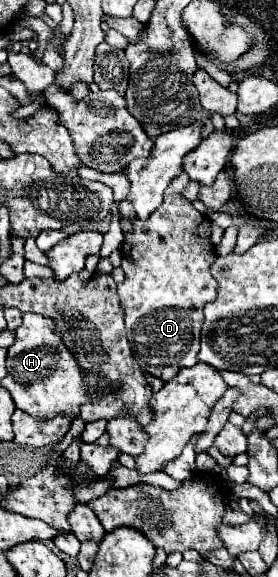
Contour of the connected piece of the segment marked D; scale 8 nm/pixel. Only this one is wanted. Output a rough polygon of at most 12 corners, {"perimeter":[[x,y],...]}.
{"perimeter":[[187,172],[145,220],[119,204],[127,338],[165,382],[195,366],[217,296]]}

